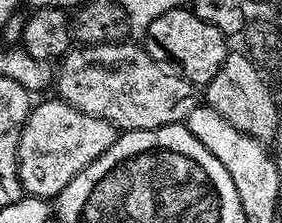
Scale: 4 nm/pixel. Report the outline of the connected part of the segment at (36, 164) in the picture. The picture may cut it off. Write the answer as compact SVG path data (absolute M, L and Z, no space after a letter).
M50 97L46 103L32 108L23 125L17 150L17 168L21 190L34 199L52 200L91 161L95 161L111 145L115 145L119 129L103 117L83 113L69 103Z

